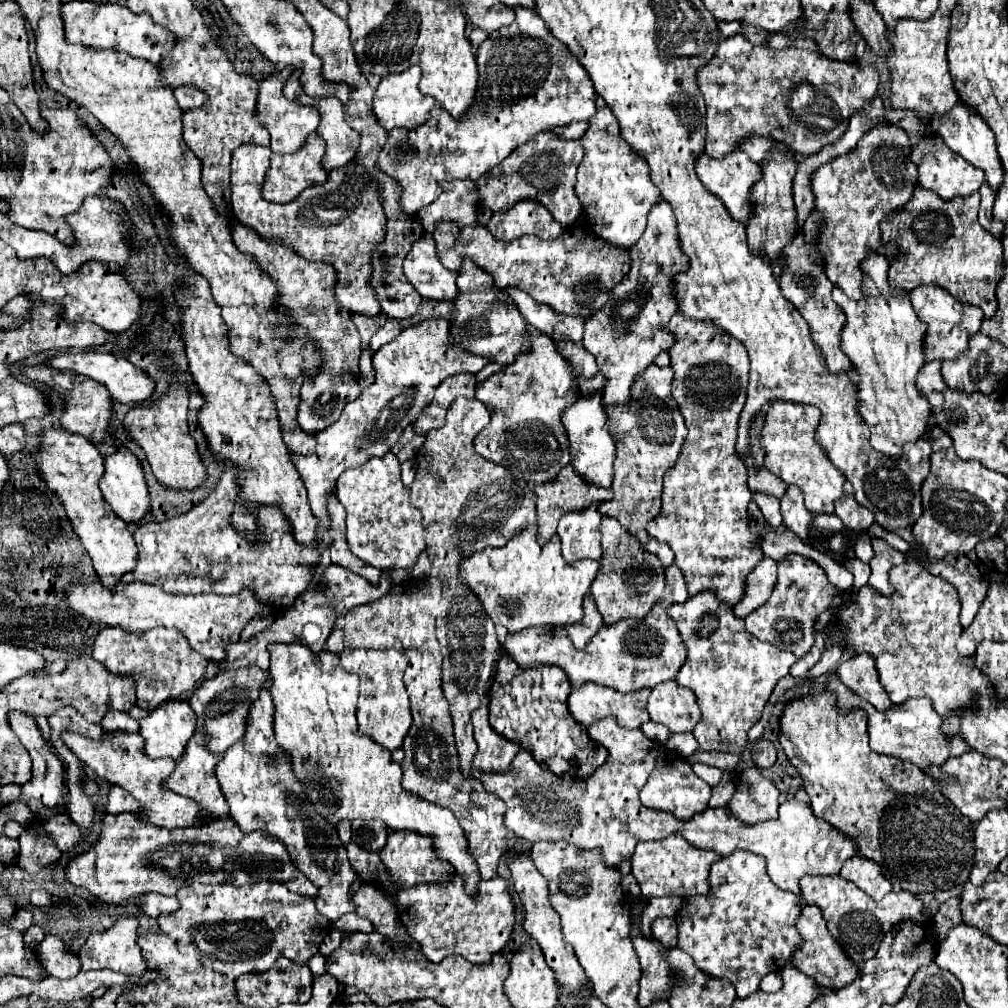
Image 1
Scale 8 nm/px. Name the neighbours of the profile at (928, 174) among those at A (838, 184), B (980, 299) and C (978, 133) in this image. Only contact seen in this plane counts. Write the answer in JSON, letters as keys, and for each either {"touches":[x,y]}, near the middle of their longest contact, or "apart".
{"A":{"touches":[913,164]},"B":{"touches":[944,198]},"C":{"touches":[959,154]}}

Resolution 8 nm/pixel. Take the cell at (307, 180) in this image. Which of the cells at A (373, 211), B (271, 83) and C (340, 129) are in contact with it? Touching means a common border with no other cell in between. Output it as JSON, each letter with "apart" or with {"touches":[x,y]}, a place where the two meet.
{"A":{"touches":[296,196]},"B":{"touches":[296,150]},"C":{"touches":[324,151]}}

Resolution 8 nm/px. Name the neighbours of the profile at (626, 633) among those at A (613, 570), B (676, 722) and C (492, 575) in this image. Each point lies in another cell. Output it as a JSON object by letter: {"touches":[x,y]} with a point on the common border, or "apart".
{"A":{"touches":[651,607]},"B":{"touches":[662,682]},"C":{"touches":[537,625]}}

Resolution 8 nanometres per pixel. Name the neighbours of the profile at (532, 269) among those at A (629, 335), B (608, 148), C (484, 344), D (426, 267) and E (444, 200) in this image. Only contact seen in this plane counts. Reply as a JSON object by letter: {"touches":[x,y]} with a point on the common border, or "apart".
{"A":{"touches":[614,286]},"B":{"touches":[601,237]},"C":{"touches":[488,273]},"D":{"touches":[439,257]},"E":{"touches":[453,222]}}

